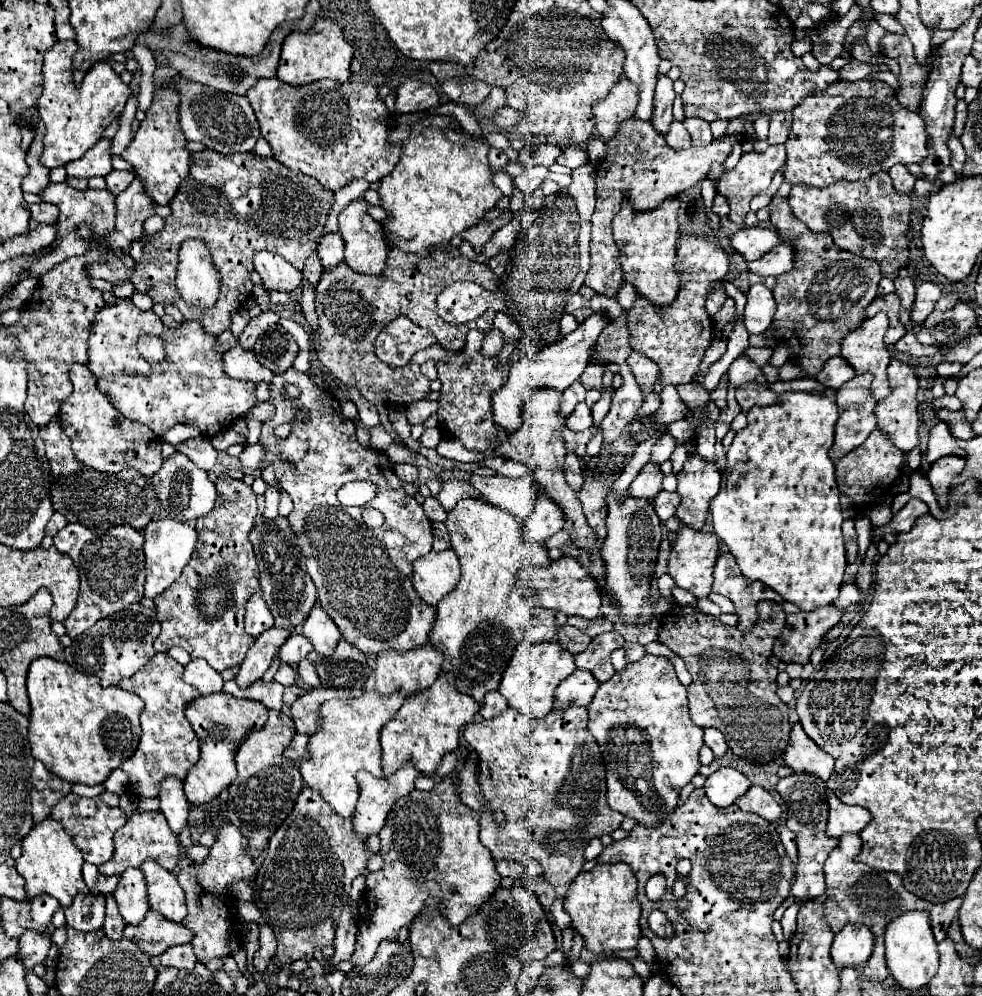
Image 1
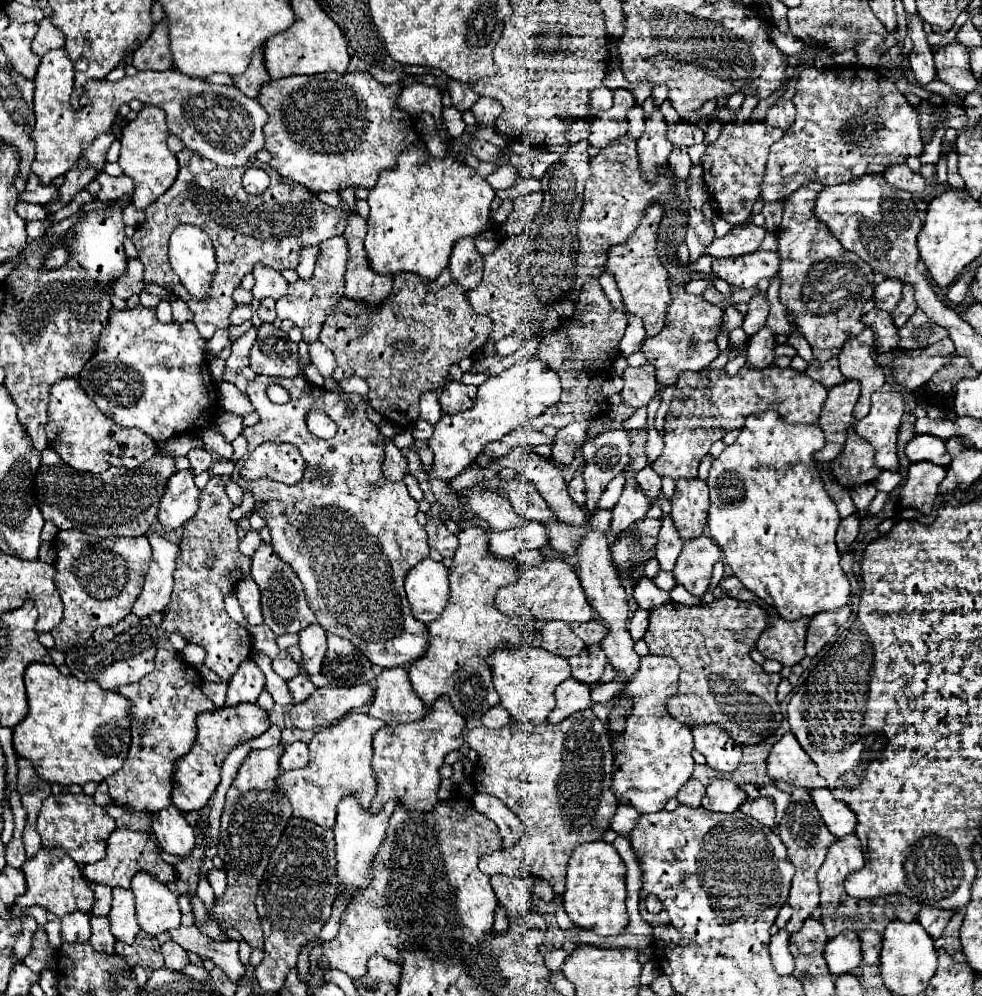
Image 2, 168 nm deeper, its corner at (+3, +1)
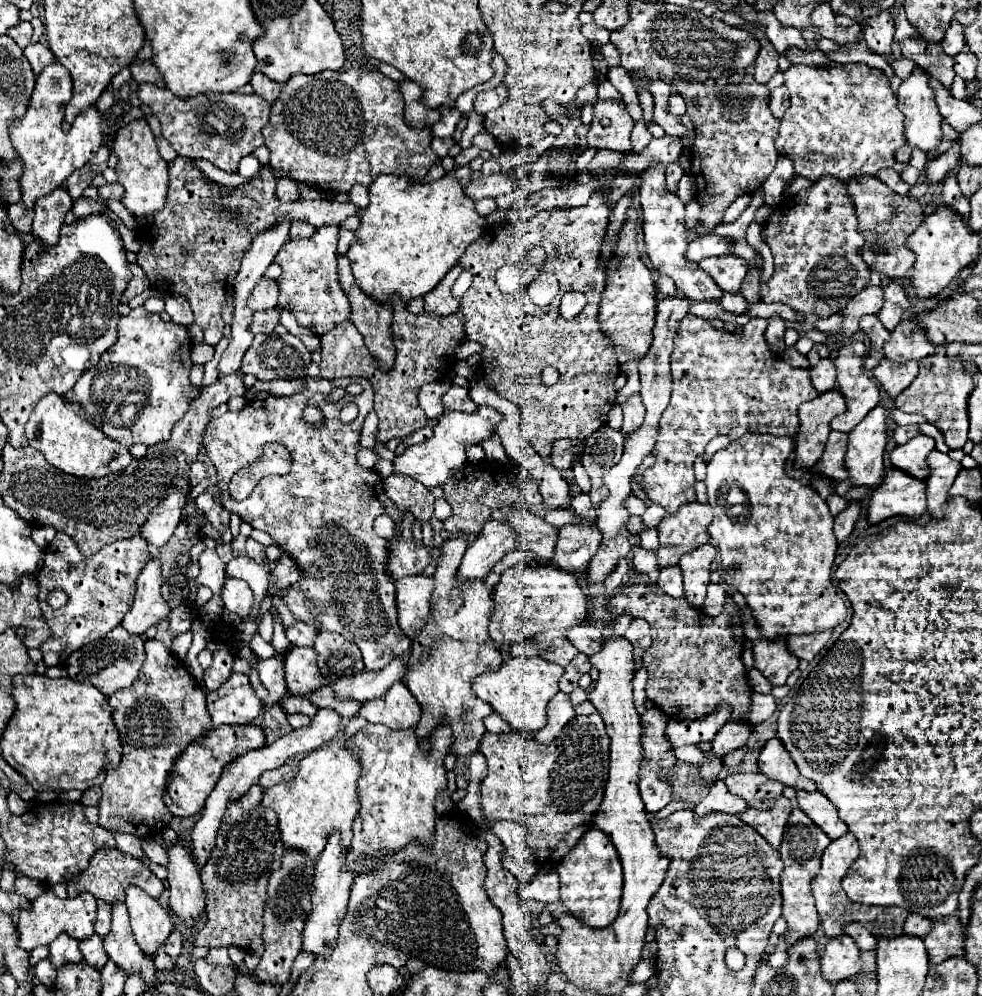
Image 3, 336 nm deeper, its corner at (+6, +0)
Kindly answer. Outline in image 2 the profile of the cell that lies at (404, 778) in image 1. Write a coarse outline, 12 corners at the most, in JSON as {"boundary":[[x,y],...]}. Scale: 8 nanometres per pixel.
{"boundary":[[345,795],[333,825],[339,893],[369,883],[389,817]]}

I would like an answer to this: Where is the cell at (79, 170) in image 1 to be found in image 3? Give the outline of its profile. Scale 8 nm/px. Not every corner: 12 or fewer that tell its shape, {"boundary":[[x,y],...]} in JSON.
{"boundary":[[64,188],[36,200],[32,236],[42,248],[58,244],[72,208]]}

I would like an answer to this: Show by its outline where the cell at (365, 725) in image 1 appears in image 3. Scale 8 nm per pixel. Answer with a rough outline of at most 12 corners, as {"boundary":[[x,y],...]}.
{"boundary":[[344,742],[300,760],[264,794],[286,848],[316,860],[328,836],[350,846],[360,764]]}

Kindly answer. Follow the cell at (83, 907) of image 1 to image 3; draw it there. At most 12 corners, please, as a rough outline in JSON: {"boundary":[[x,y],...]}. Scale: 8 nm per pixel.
{"boundary":[[60,934],[50,944],[50,962],[62,964],[82,962],[78,940]]}

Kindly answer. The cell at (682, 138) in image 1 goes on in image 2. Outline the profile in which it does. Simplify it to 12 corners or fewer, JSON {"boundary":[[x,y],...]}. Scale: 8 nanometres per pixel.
{"boundary":[[673,147],[669,163],[687,179],[691,159],[685,147]]}

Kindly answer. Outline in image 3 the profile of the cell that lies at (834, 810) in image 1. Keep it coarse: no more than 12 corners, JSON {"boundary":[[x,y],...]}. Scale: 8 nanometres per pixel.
{"boundary":[[796,792],[798,808],[832,840],[848,832],[820,792]]}

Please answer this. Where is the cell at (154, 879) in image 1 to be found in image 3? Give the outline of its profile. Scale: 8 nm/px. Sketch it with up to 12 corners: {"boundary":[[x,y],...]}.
{"boundary":[[136,886],[126,888],[134,940],[156,958],[174,922],[170,910]]}

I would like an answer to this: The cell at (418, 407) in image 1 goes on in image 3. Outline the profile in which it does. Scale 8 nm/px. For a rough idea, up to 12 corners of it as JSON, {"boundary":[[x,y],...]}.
{"boundary":[[450,380],[428,382],[420,388],[418,400],[428,418],[444,410],[442,394]]}

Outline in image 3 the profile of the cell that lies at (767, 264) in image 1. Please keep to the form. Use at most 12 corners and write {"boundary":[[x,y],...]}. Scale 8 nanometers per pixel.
{"boundary":[[718,256],[698,264],[724,292],[738,292],[748,264]]}

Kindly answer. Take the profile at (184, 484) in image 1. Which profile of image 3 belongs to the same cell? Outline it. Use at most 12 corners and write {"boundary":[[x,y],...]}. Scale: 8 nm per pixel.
{"boundary":[[172,488],[150,510],[140,536],[162,548],[180,524],[186,494]]}

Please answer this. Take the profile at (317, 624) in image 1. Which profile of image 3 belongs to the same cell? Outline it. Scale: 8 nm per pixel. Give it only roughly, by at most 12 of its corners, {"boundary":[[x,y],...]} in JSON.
{"boundary":[[294,646],[284,660],[290,696],[322,686],[312,648]]}

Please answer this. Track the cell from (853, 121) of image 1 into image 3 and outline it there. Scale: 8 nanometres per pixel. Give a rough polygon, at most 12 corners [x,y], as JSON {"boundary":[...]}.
{"boundary":[[790,66],[776,150],[806,178],[874,176],[906,144],[890,78]]}

